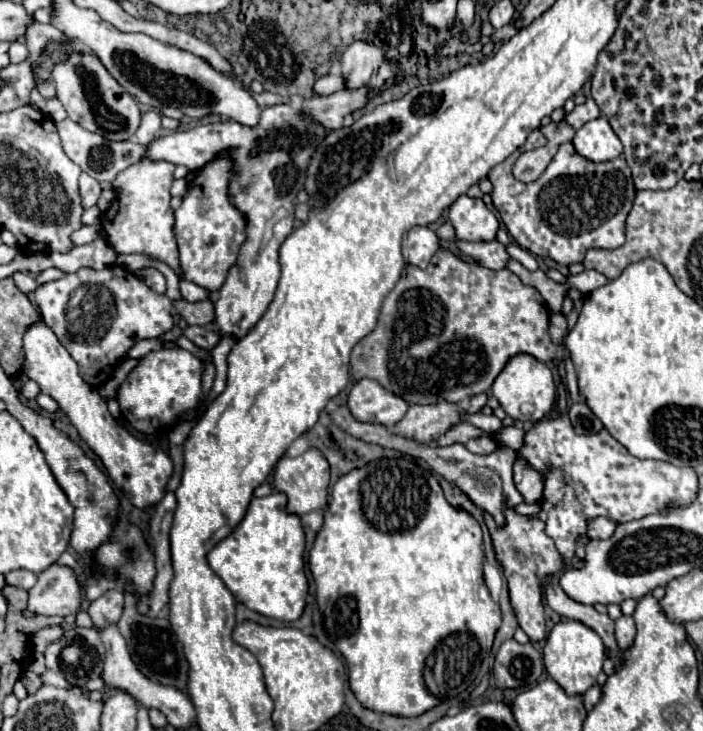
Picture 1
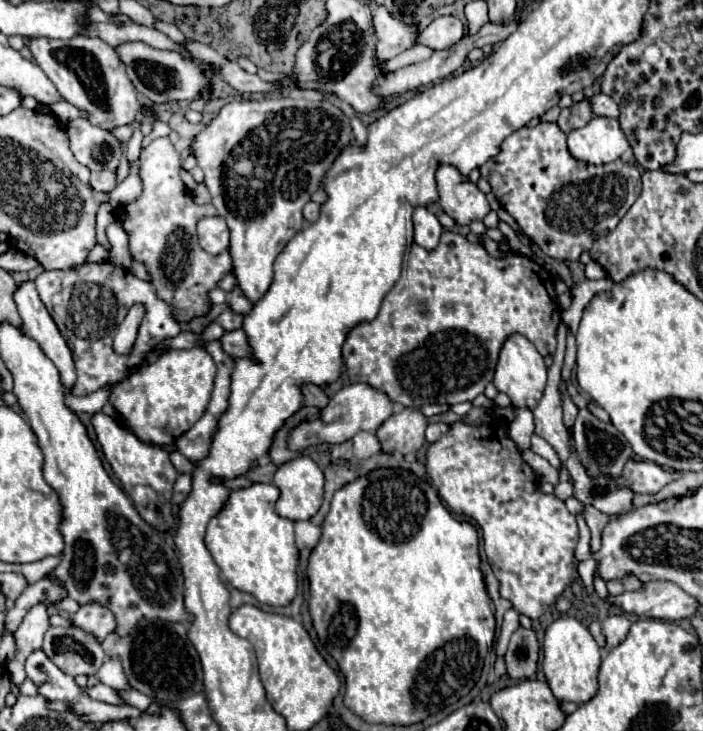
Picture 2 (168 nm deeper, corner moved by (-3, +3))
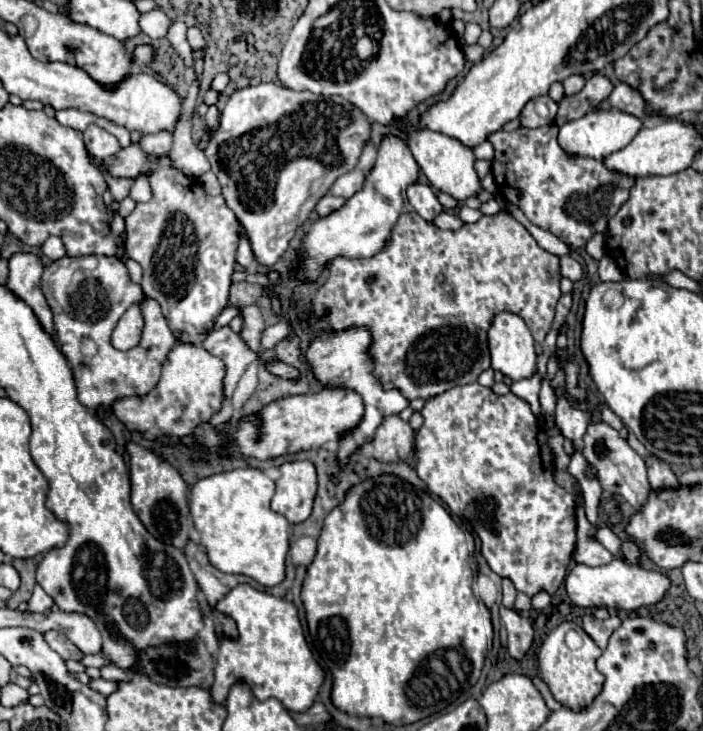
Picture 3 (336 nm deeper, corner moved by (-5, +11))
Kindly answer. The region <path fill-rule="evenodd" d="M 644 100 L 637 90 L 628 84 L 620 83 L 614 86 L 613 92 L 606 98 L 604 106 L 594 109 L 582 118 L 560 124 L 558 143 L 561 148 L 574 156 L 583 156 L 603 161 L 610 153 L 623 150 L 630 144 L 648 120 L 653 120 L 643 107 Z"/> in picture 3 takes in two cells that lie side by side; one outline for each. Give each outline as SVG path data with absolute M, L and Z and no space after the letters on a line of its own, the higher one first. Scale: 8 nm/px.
M620 83L614 86L613 92L606 98L604 106L615 108L621 112L627 112L640 119L645 123L650 123L648 120L653 120L651 115L648 115L643 107L644 100L637 90L630 87L628 84Z
M601 106L599 109L588 112L582 118L560 124L558 143L567 154L603 161L603 157L623 150L630 144L644 125L643 119L612 107Z

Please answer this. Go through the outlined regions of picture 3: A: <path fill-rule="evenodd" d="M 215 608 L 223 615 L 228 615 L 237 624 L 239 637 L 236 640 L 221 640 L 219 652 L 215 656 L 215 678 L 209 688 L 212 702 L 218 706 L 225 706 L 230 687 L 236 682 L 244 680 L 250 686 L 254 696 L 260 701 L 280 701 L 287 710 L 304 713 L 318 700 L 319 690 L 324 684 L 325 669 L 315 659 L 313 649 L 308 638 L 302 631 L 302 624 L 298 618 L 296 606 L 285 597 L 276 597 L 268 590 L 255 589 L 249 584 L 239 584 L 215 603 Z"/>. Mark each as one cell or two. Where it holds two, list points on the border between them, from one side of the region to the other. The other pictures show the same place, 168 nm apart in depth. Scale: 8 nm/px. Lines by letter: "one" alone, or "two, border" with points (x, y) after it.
A: one

